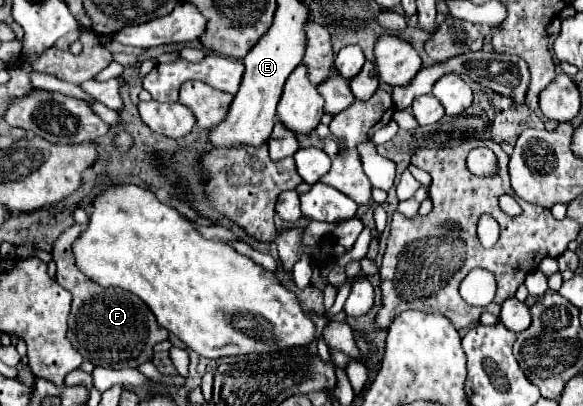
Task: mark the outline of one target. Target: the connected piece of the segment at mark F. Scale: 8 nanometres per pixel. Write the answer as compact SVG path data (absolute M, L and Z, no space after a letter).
M72 225L52 245L52 255L58 265L58 283L64 289L68 289L74 297L68 319L68 339L78 349L78 353L82 353L82 357L92 361L96 367L136 369L140 363L152 359L154 343L168 339L168 331L158 325L158 321L152 317L152 311L140 297L124 289L100 287L94 281L90 281L82 271L78 271L78 267L74 265L72 245L82 231L80 225Z

